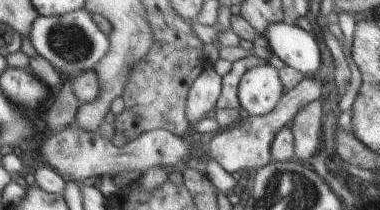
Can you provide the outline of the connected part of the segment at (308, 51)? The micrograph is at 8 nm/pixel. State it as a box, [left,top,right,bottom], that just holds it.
[263,21,321,77]

